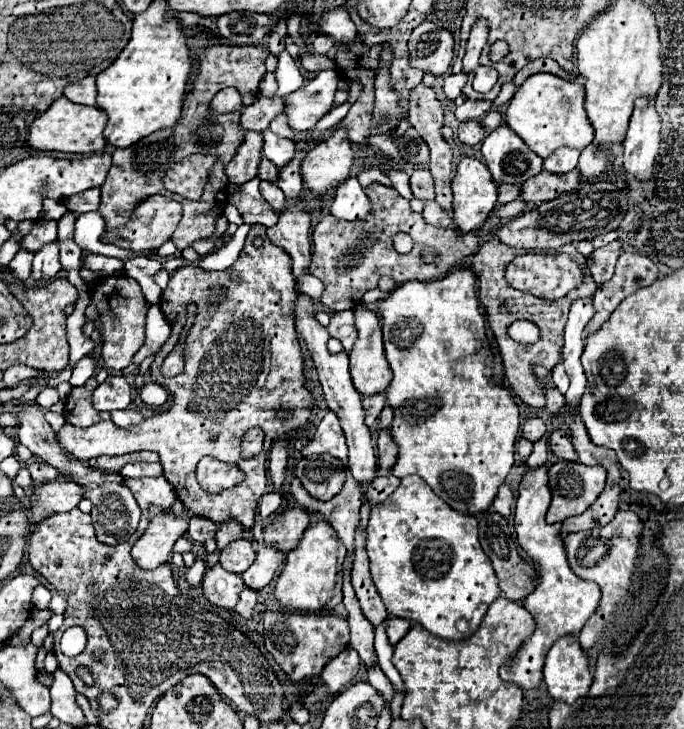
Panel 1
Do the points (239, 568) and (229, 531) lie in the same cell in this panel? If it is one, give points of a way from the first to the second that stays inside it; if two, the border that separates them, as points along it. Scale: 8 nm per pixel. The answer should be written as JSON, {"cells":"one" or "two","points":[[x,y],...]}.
{"cells":"two","points":[[220,551],[225,546],[227,546],[229,542],[233,542],[233,540],[238,540],[246,536]]}

